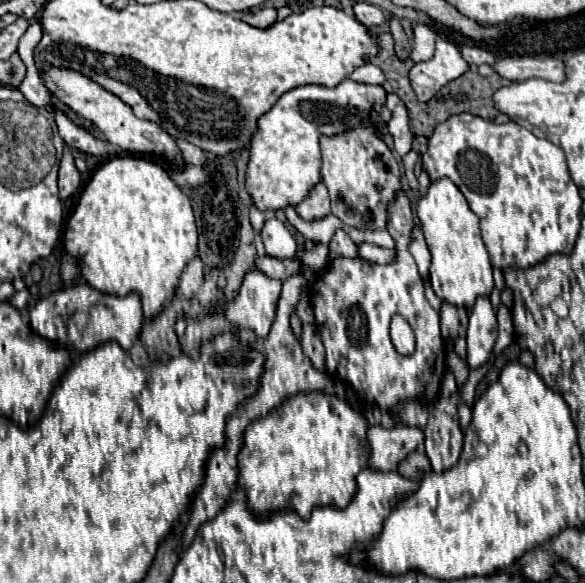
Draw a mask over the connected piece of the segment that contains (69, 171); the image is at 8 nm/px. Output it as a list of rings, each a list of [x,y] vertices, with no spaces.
[[[64,149],[64,157],[60,161],[60,171],[58,171],[58,189],[60,189],[60,199],[68,199],[80,185],[80,173],[74,167],[74,157],[70,149]]]

